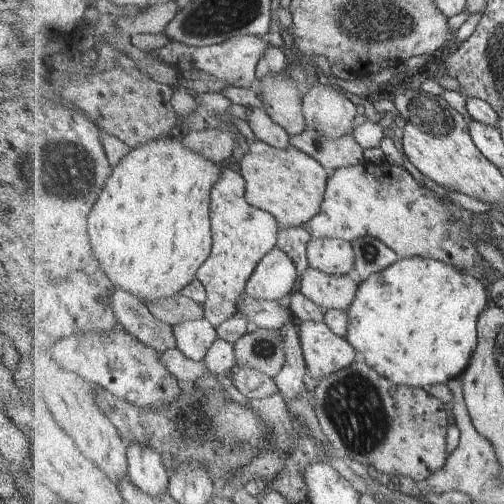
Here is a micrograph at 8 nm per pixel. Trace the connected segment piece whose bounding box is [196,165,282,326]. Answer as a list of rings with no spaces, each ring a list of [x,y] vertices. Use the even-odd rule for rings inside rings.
[[[223,166],[221,180],[211,193],[211,220],[214,243],[207,262],[198,269],[196,278],[205,287],[205,318],[214,326],[238,314],[238,302],[245,296],[246,286],[258,264],[278,244],[281,224],[270,212],[254,207],[246,197],[246,180],[241,172]]]

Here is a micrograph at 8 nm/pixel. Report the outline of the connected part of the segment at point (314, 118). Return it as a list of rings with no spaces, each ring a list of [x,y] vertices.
[[[321,80],[306,90],[304,115],[309,127],[338,139],[351,132],[357,106],[338,88]]]

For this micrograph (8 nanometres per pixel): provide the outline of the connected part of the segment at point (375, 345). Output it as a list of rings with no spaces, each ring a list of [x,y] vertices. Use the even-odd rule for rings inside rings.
[[[414,256],[411,258],[400,259],[392,264],[385,271],[371,275],[369,279],[359,282],[359,291],[353,303],[348,308],[348,331],[345,338],[355,347],[359,358],[370,364],[381,376],[387,377],[392,383],[398,386],[424,387],[426,389],[436,384],[443,384],[449,380],[463,376],[470,360],[474,356],[475,349],[478,347],[478,318],[487,308],[489,296],[487,296],[486,286],[479,278],[467,274],[467,272],[457,268],[455,265],[446,262]]]

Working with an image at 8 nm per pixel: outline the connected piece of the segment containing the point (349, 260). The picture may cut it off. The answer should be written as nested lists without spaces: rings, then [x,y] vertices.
[[[311,239],[308,246],[310,266],[330,275],[354,274],[354,245],[343,239]]]

